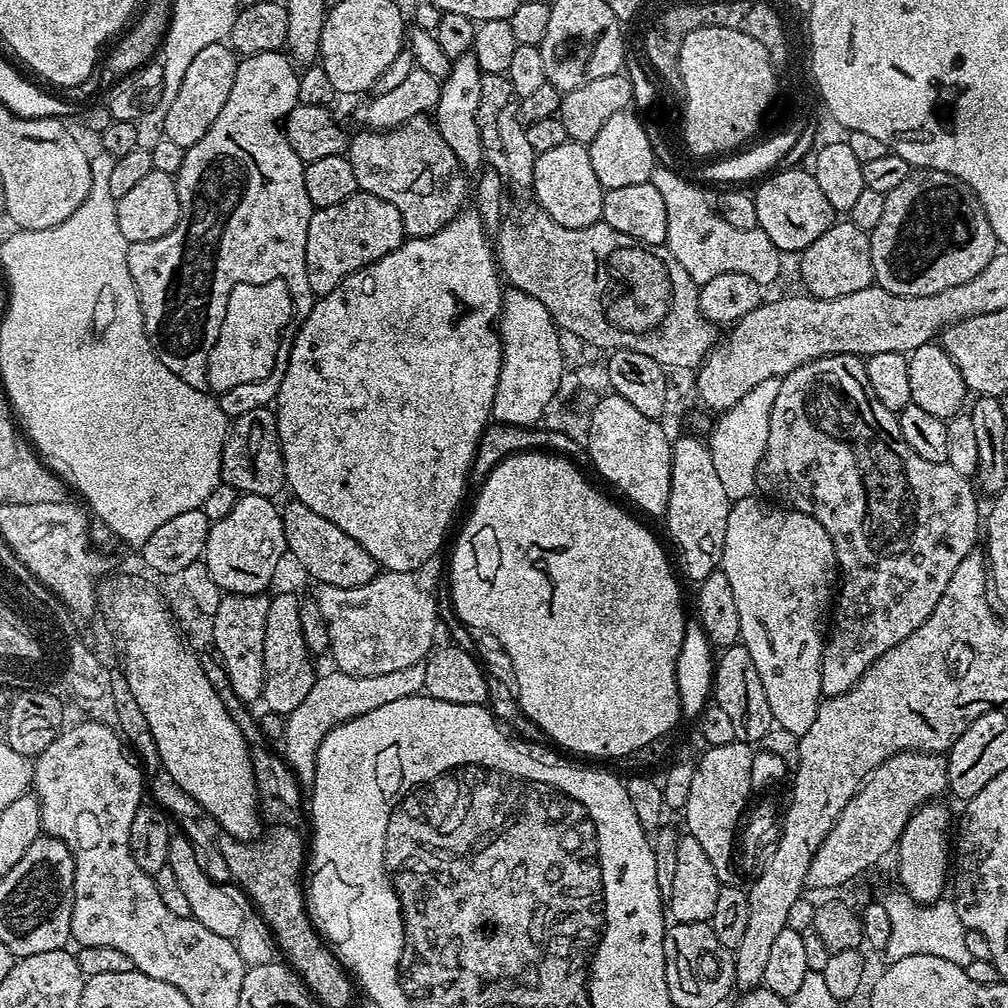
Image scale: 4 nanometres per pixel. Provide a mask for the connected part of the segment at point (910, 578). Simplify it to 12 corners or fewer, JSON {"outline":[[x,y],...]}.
{"outline":[[864,360],[779,381],[765,497],[836,547],[820,695],[930,618],[977,547]]}

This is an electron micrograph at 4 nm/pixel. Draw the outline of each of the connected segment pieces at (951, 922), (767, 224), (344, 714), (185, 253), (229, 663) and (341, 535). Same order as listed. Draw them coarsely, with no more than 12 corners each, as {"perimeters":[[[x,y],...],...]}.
{"perimeters":[[[894,890],[887,965],[930,954],[963,968],[972,955],[951,899],[919,905]],[[811,171],[754,190],[757,222],[782,254],[826,234],[834,213]],[[319,675],[284,724],[282,756],[311,785],[336,725],[376,710],[372,675]],[[283,51],[243,57],[174,177],[170,234],[128,246],[148,340],[230,418],[264,376],[220,386],[246,300],[314,303],[298,103]],[[221,595],[218,663],[245,702],[264,694],[269,597]],[[298,499],[287,551],[317,585],[366,586],[376,559]]]}

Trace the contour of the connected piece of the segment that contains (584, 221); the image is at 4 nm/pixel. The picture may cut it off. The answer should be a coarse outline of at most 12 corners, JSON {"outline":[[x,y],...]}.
{"outline":[[583,144],[539,153],[531,191],[558,226],[601,223],[606,189]]}

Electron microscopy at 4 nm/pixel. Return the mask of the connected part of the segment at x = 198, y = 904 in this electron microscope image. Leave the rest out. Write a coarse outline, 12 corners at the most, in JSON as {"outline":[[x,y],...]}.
{"outline":[[173,834],[168,867],[192,919],[234,938],[250,915],[235,883],[211,881],[192,842]]}

